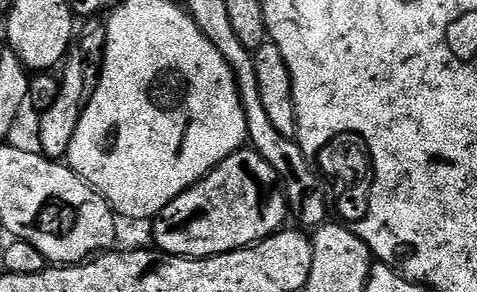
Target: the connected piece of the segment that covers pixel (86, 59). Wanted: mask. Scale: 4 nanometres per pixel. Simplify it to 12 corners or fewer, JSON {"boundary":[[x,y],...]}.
{"boundary":[[88,22],[67,52],[59,95],[41,113],[41,153],[62,160],[91,94],[87,67],[106,29]]}

